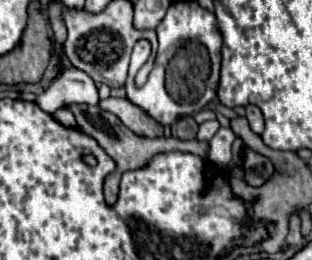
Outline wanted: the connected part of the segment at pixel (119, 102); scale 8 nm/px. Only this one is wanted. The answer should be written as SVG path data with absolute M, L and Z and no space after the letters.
M106 98L100 102L100 108L116 114L124 122L124 126L128 126L134 134L148 136L148 138L162 134L162 124L150 118L144 110L140 110L128 98Z

